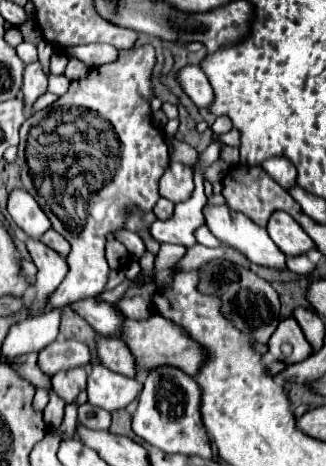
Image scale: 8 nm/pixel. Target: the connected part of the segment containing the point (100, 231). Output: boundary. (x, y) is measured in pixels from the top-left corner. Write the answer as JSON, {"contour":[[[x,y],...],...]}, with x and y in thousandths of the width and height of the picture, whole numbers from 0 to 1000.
{"contour":[[[442,97],[399,109],[368,109],[368,127],[337,139],[307,139],[276,152],[252,174],[221,174],[202,204],[190,204],[160,230],[110,238],[61,273],[55,358],[80,410],[117,431],[147,461],[160,491],[202,509],[221,539],[209,543],[209,586],[184,616],[147,642],[160,659],[196,659],[239,642],[301,637],[325,620],[331,564],[319,552],[319,517],[344,491],[374,487],[380,453],[393,440],[417,440],[436,453],[466,453],[485,418],[485,384],[515,358],[515,311],[503,285],[485,281],[454,247],[454,217],[472,208],[460,191],[460,157],[472,144],[472,101]]]}

